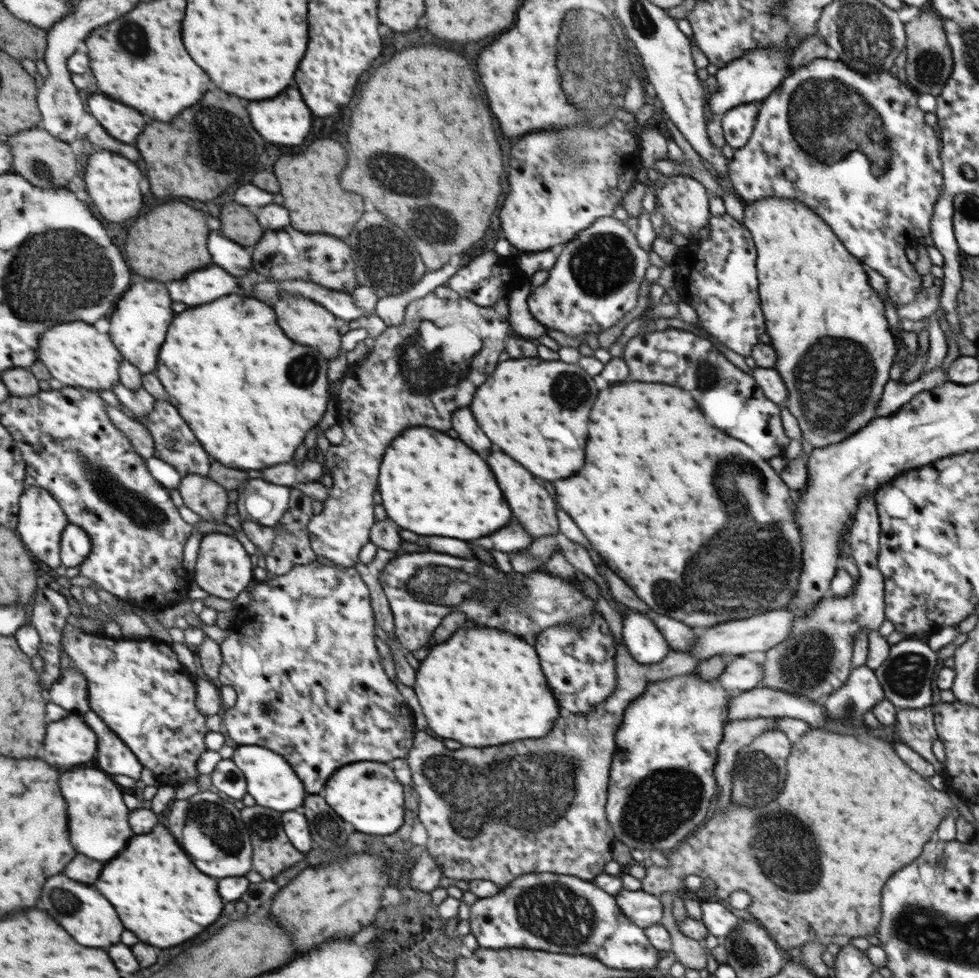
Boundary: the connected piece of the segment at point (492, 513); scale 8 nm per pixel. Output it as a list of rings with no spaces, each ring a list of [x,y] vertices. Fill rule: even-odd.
[[[409,428],[405,432],[401,432],[401,436],[397,436],[397,440],[393,440],[393,448],[389,448],[389,452],[385,452],[385,464],[381,464],[381,484],[379,484],[379,494],[381,494],[381,500],[383,500],[383,506],[385,506],[385,512],[387,516],[403,530],[409,530],[409,532],[415,532],[415,534],[421,534],[421,536],[447,536],[447,538],[457,538],[457,540],[475,540],[475,538],[481,538],[481,536],[487,536],[491,532],[495,532],[497,528],[505,526],[511,518],[511,512],[507,508],[507,502],[503,500],[497,484],[495,484],[495,478],[489,470],[489,466],[471,450],[467,448],[463,442],[455,440],[455,438],[449,438],[433,428]]]

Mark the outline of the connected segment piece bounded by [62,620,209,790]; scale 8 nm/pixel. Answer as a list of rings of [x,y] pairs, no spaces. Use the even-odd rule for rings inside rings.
[[[72,620],[65,627],[62,644],[73,666],[81,669],[89,681],[92,710],[128,744],[141,764],[154,772],[159,784],[176,790],[188,780],[200,777],[197,762],[201,754],[207,752],[205,734],[209,731],[208,717],[197,707],[197,683],[191,679],[190,672],[179,664],[171,643],[84,633]]]

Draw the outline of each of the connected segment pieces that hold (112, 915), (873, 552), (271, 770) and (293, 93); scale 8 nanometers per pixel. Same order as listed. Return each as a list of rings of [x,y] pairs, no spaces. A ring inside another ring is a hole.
[[[63,874],[53,876],[51,880],[47,880],[47,884],[43,888],[41,904],[43,904],[41,908],[49,910],[49,914],[55,920],[59,920],[59,924],[67,932],[73,932],[73,938],[79,944],[85,944],[89,948],[111,948],[121,942],[125,926],[123,926],[119,914],[115,912],[113,904],[109,900],[105,900],[103,894],[95,892],[93,888],[89,888],[81,882],[75,882]]]
[[[865,494],[858,500],[848,528],[848,545],[859,573],[851,593],[843,597],[825,597],[811,611],[792,620],[784,642],[764,652],[759,687],[822,702],[825,696],[832,695],[847,682],[856,635],[862,628],[877,631],[884,620],[884,580],[876,565],[879,531],[874,500],[871,494]]]
[[[238,745],[232,759],[245,773],[249,782],[248,793],[252,797],[255,796],[254,800],[257,805],[267,808],[271,806],[279,812],[289,812],[289,810],[303,806],[307,790],[301,778],[297,776],[297,772],[293,770],[292,764],[279,753],[261,746]]]
[[[287,88],[273,100],[251,102],[249,112],[259,134],[275,144],[299,146],[313,128],[313,114],[297,88]]]

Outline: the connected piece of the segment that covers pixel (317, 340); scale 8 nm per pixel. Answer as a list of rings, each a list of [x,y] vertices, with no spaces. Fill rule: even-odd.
[[[288,292],[281,293],[272,305],[281,320],[281,328],[285,328],[287,336],[293,336],[293,341],[307,347],[317,348],[317,351],[321,351],[327,360],[339,358],[339,352],[341,352],[340,320],[328,308],[306,296],[292,295]]]

